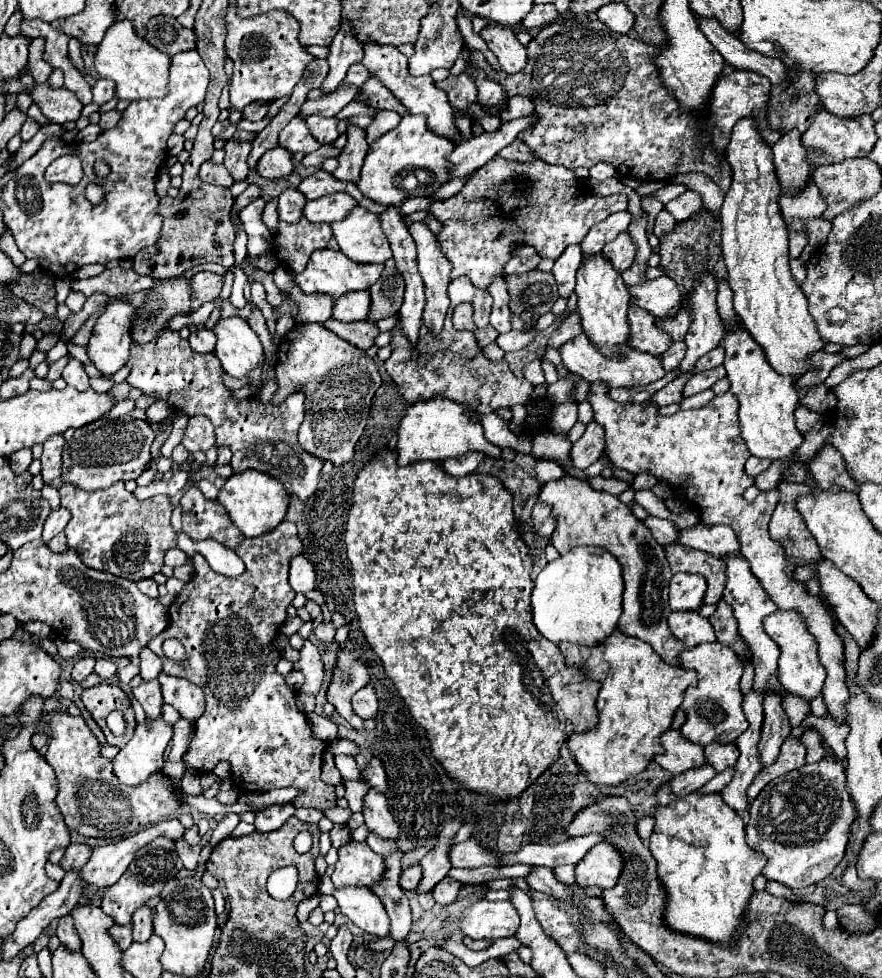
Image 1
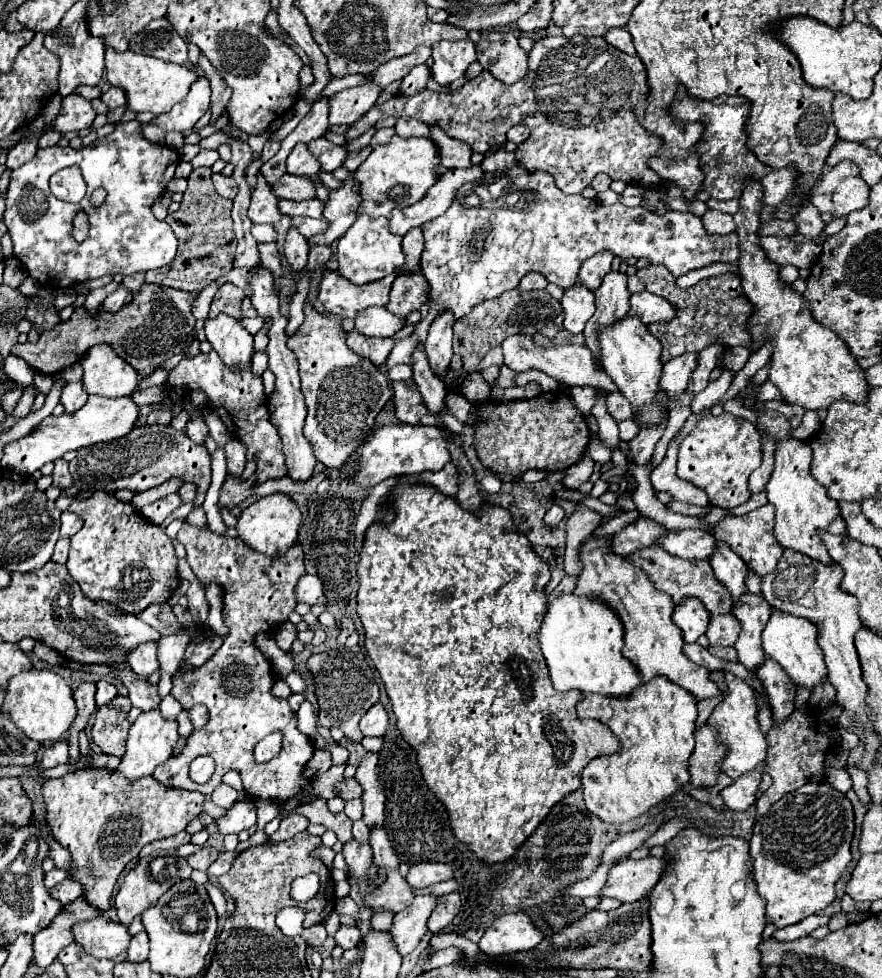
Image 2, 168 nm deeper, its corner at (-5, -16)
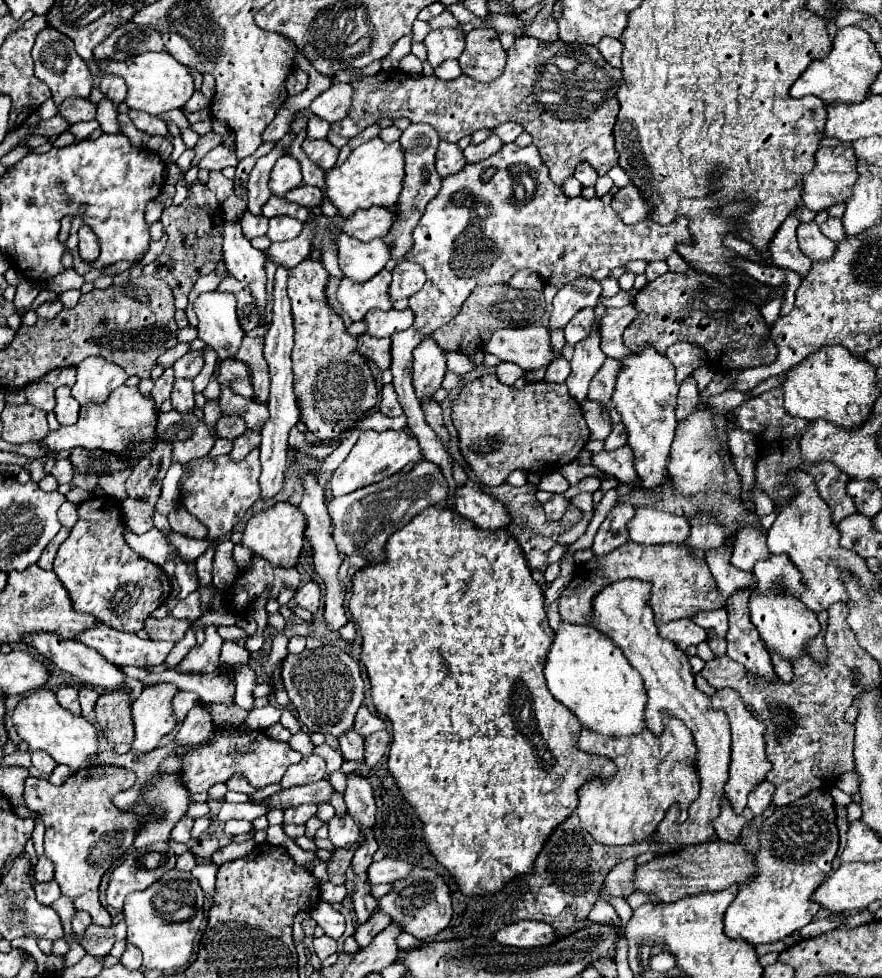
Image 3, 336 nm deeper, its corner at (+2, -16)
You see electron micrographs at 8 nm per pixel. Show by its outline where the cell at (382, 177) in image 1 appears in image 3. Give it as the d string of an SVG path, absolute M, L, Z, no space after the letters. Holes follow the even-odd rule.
M373 138L355 148L341 166L331 168L325 174L325 184L327 198L339 208L343 218L353 216L357 208L393 206L403 188L403 150L399 142L385 144L381 138Z

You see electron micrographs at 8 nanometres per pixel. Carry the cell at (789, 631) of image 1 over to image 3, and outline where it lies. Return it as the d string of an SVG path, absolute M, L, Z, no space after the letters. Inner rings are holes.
M753 592L749 600L749 616L755 628L759 630L761 640L769 646L769 650L775 650L787 660L793 660L795 656L805 654L805 642L815 638L821 630L815 612L811 612L797 596L787 592Z

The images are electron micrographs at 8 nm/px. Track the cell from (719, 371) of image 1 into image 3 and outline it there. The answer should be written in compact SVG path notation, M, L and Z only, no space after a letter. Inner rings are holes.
M605 358L603 366L599 368L599 372L595 374L595 378L591 380L591 386L589 386L589 396L593 400L599 400L601 404L607 404L607 400L612 397L620 366L619 360Z

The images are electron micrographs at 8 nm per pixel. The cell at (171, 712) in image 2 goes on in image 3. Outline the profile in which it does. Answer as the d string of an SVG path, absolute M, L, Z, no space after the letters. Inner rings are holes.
M217 626L205 628L205 642L203 646L195 646L183 662L177 666L181 672L213 672L219 668L219 654L223 638L217 632Z

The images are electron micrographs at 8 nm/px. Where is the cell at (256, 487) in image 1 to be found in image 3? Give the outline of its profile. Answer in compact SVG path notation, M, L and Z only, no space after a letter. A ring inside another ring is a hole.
M277 502L273 508L269 508L261 514L255 514L247 522L247 528L243 532L243 546L251 548L253 554L269 560L275 566L293 568L297 564L301 548L303 548L305 528L307 528L307 520L297 506L287 504L287 502Z

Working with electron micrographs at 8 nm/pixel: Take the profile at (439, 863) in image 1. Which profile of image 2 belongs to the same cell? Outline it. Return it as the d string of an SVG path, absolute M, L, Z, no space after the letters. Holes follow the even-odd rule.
M418 894L408 908L394 916L394 926L390 934L394 936L394 942L402 956L408 956L420 944L422 936L428 930L426 922L436 906L436 900L438 896L434 894Z

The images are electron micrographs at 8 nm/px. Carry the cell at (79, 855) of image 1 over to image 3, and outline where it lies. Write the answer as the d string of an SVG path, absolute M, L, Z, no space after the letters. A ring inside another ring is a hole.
M55 880L51 882L37 882L35 884L35 894L37 894L37 900L45 906L51 906L59 896L61 896L61 890L59 890L59 884Z

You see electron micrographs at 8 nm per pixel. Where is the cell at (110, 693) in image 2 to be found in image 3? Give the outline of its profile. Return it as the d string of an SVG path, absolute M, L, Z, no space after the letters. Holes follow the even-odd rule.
M81 688L79 690L79 702L81 702L81 714L83 716L87 716L93 710L97 698L99 698L99 694L95 690L91 690L91 688Z

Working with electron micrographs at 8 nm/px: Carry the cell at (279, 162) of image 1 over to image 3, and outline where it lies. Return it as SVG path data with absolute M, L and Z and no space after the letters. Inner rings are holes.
M299 186L293 192L287 192L285 198L291 200L291 202L295 202L295 204L299 204L299 206L315 208L315 206L321 206L323 192L319 188L315 188L315 186Z

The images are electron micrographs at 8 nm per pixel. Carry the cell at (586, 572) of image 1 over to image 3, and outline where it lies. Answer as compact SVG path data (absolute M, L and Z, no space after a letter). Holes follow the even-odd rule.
M561 622L545 660L545 680L551 694L567 706L583 730L605 736L635 736L647 728L647 694L639 672L623 660L623 652L593 626Z

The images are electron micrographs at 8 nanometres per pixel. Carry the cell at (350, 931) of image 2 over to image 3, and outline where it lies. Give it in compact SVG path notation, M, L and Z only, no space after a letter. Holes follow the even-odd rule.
M319 900L319 904L315 908L311 908L311 918L325 930L327 936L331 938L341 938L343 930L345 930L345 920L343 914L337 912L331 904Z

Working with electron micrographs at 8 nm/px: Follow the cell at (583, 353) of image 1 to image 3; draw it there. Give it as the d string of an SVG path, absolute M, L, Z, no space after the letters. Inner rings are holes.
M537 326L495 330L485 344L485 352L495 354L503 362L517 364L525 372L549 366L555 360L547 328Z

